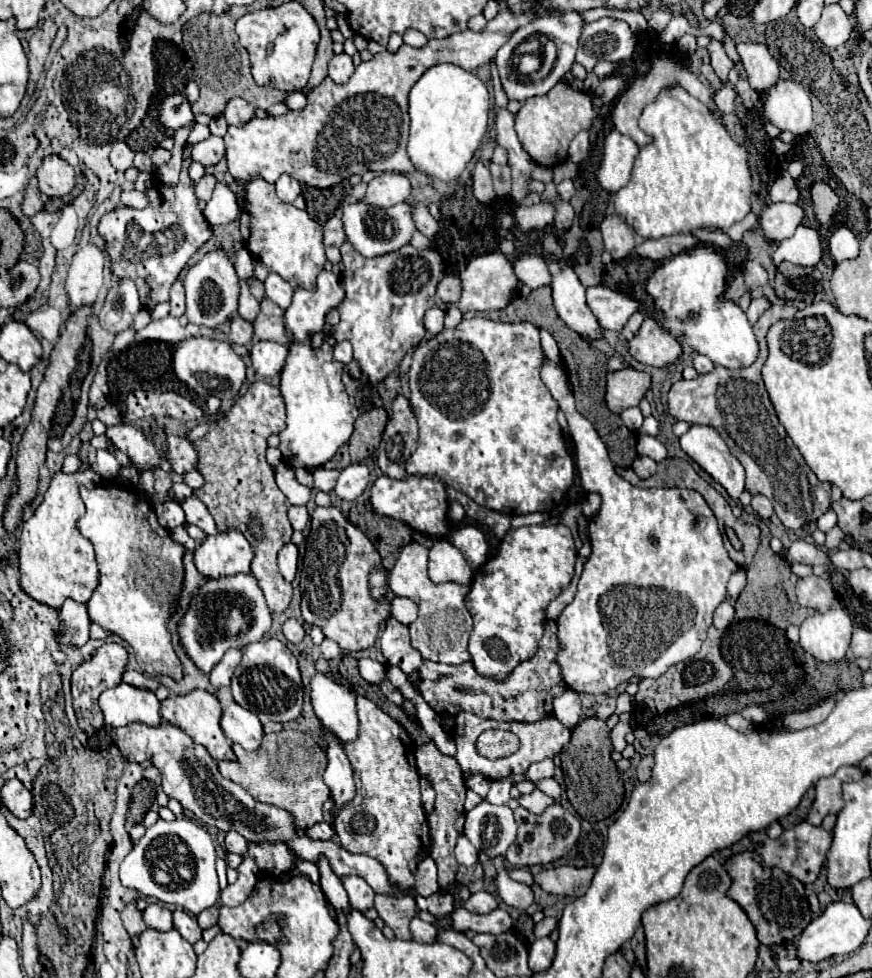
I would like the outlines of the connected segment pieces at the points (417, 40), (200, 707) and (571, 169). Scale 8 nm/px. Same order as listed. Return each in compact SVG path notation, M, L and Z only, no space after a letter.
M406 29L406 33L402 37L404 37L404 43L412 45L412 47L422 47L428 41L428 37L424 33L420 33L418 29Z
M194 689L194 691L186 693L186 695L170 695L168 699L162 701L160 713L162 713L164 721L178 725L196 743L204 745L214 759L234 759L234 753L230 749L232 743L228 741L228 737L220 729L220 713L222 713L222 709L220 709L220 703L218 703L216 695L212 695L208 691L202 691L202 689Z
M566 159L558 167L554 167L554 183L560 183L564 179L574 179L576 177L576 171L578 171L576 163L572 163L570 159Z

